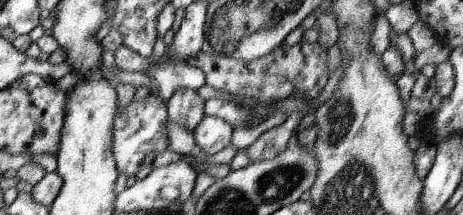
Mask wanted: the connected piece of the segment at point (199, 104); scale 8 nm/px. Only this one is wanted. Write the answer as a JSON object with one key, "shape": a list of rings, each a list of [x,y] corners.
{"shape":[[[176,88],[165,102],[167,120],[193,132],[203,118],[204,101],[194,90]]]}

